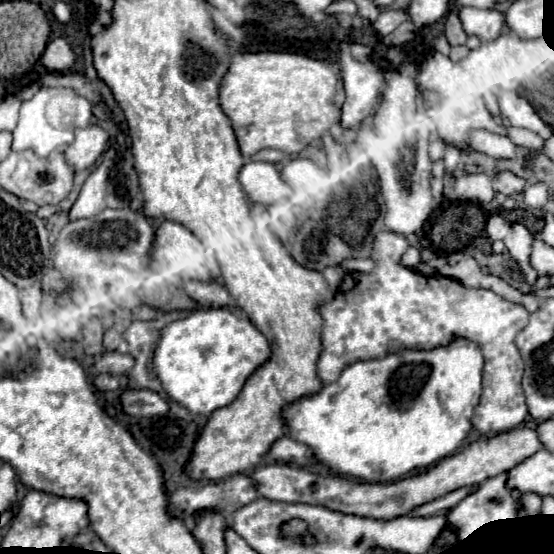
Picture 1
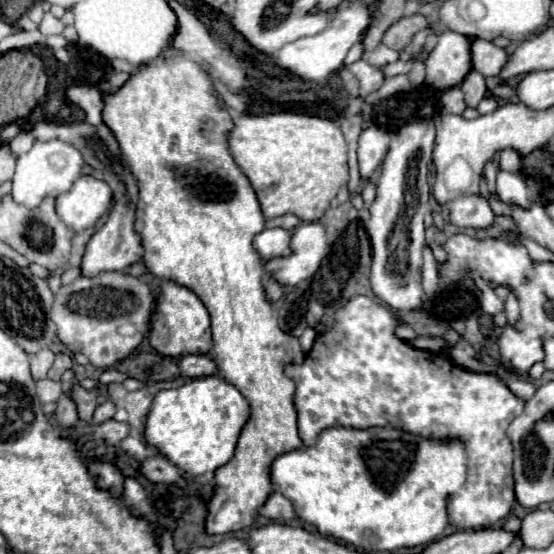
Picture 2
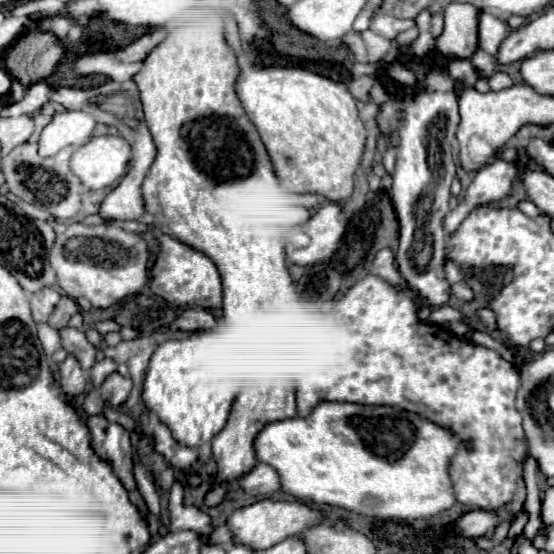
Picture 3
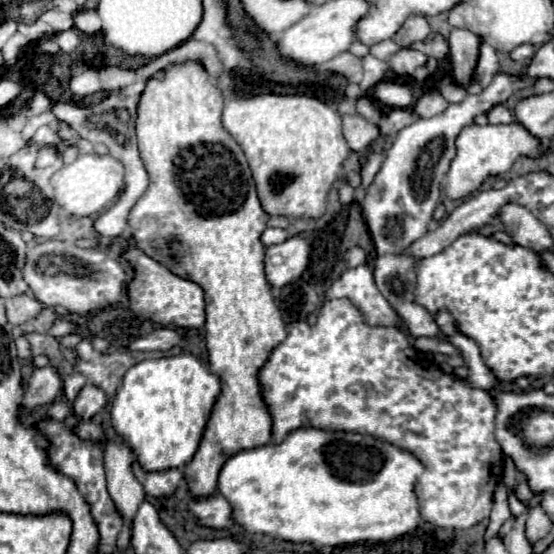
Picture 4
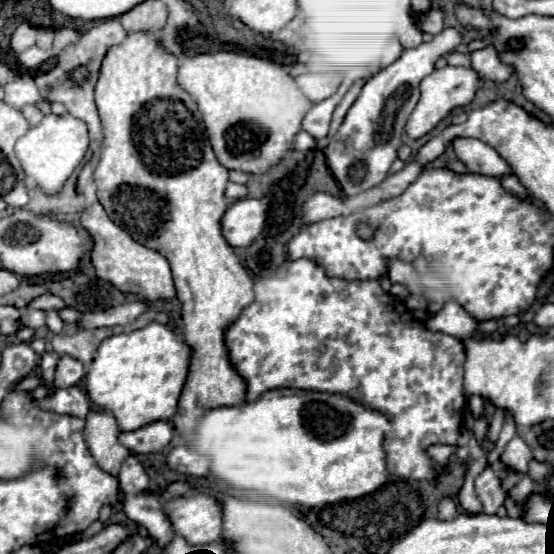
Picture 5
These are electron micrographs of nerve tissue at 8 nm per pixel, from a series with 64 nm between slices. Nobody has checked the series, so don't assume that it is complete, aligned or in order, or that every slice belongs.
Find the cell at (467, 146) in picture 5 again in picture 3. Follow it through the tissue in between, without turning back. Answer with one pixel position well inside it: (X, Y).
(550, 196)

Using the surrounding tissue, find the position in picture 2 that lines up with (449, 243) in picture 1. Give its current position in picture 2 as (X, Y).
(441, 320)

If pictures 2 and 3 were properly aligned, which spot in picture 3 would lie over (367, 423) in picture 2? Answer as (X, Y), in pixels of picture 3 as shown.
(371, 396)

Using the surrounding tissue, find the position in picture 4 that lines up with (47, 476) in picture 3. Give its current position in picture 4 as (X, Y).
(11, 481)

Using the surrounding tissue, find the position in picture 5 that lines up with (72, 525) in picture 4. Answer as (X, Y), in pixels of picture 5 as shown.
(55, 492)

